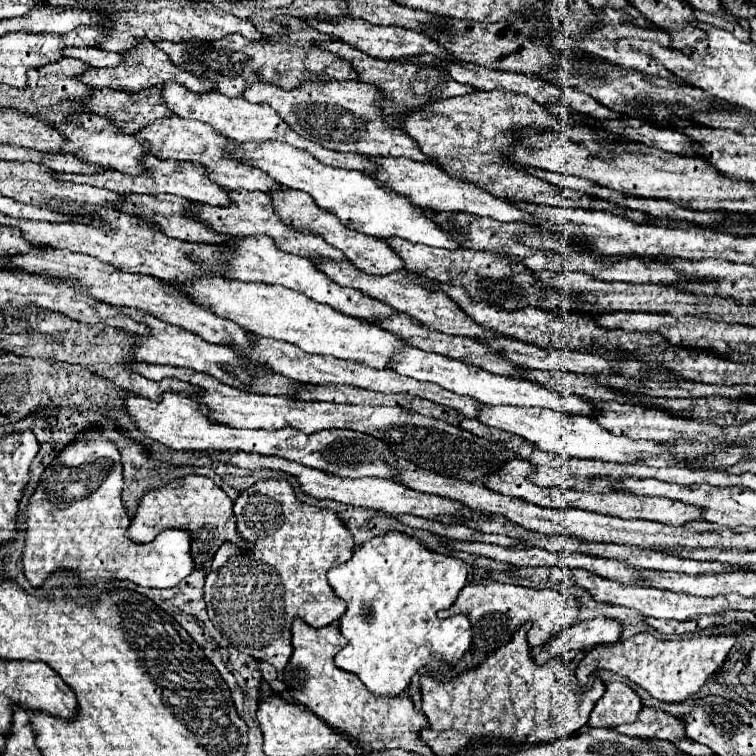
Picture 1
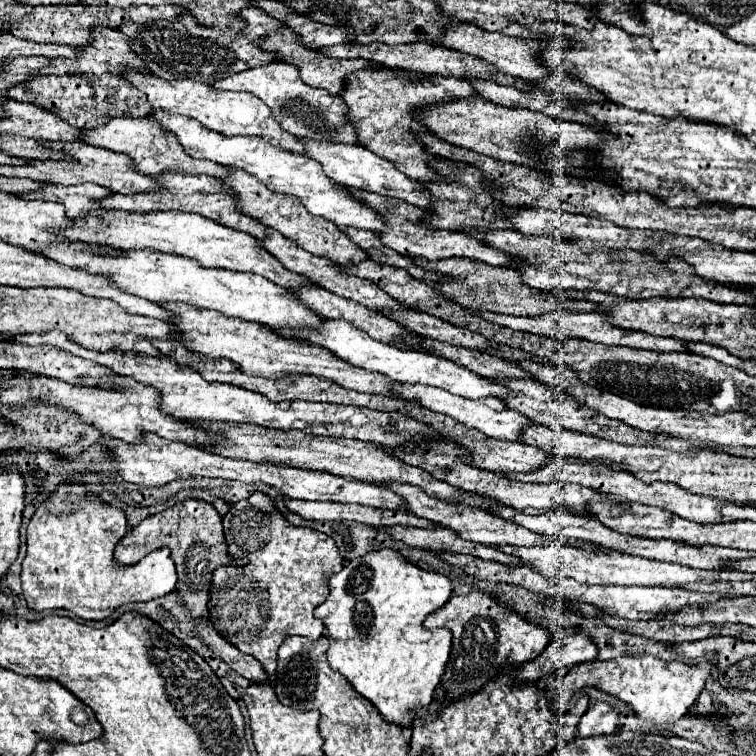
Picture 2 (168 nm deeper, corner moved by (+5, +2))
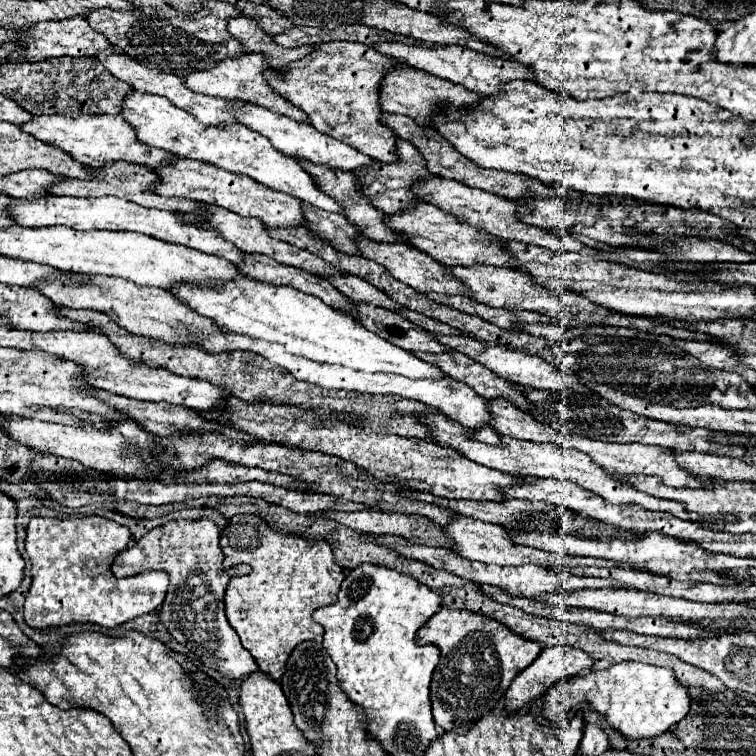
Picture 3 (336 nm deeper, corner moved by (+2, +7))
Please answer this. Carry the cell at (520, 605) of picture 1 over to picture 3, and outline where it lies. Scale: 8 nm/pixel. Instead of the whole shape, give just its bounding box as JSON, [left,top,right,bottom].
[416,607,540,733]

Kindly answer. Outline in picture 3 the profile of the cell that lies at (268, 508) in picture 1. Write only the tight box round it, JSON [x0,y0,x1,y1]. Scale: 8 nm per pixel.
[220,515,344,681]

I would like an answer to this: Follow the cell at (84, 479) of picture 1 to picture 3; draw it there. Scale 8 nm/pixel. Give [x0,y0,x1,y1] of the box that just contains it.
[24,517,168,631]

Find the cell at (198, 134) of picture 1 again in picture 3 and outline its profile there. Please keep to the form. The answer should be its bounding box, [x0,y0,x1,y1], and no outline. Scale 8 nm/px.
[22,115,178,167]

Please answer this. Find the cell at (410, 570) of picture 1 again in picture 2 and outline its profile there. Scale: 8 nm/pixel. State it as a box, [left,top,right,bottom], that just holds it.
[315,548,453,726]

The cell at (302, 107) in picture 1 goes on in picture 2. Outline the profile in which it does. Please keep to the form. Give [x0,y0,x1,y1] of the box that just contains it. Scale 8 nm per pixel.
[213,62,357,144]

